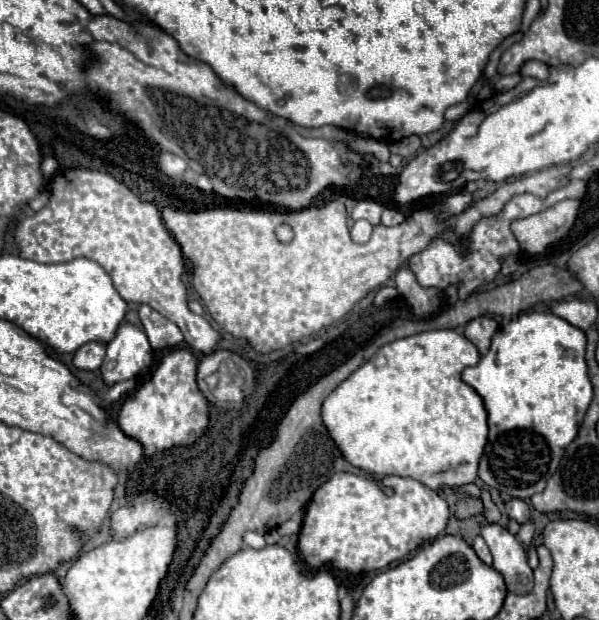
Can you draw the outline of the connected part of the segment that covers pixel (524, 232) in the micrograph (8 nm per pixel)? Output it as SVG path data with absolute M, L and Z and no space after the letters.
M566 199L560 201L546 211L518 219L512 223L512 231L520 243L520 247L528 253L542 253L548 245L562 239L576 221L580 201Z

